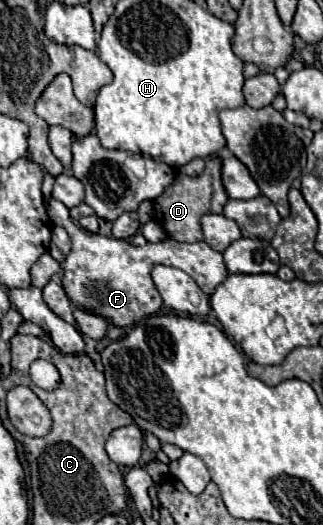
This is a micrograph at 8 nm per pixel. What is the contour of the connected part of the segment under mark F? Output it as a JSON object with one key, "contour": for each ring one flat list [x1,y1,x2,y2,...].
{"contour":[[47,198,45,206,53,224,63,226,71,238,71,250,61,262,61,270,63,270,61,282,67,298,75,308,111,320,113,326,127,328,161,310,163,304,159,304,159,292,151,282,151,268,157,264,173,266,187,272,207,296,211,296,215,288,227,278,223,256,213,248,209,248,203,240,187,244,187,242,177,242,167,238,155,244,147,242,143,248,135,248,127,240,107,238,101,234,91,236,87,230,79,228,71,220,69,208,65,208,61,202,53,198]]}

